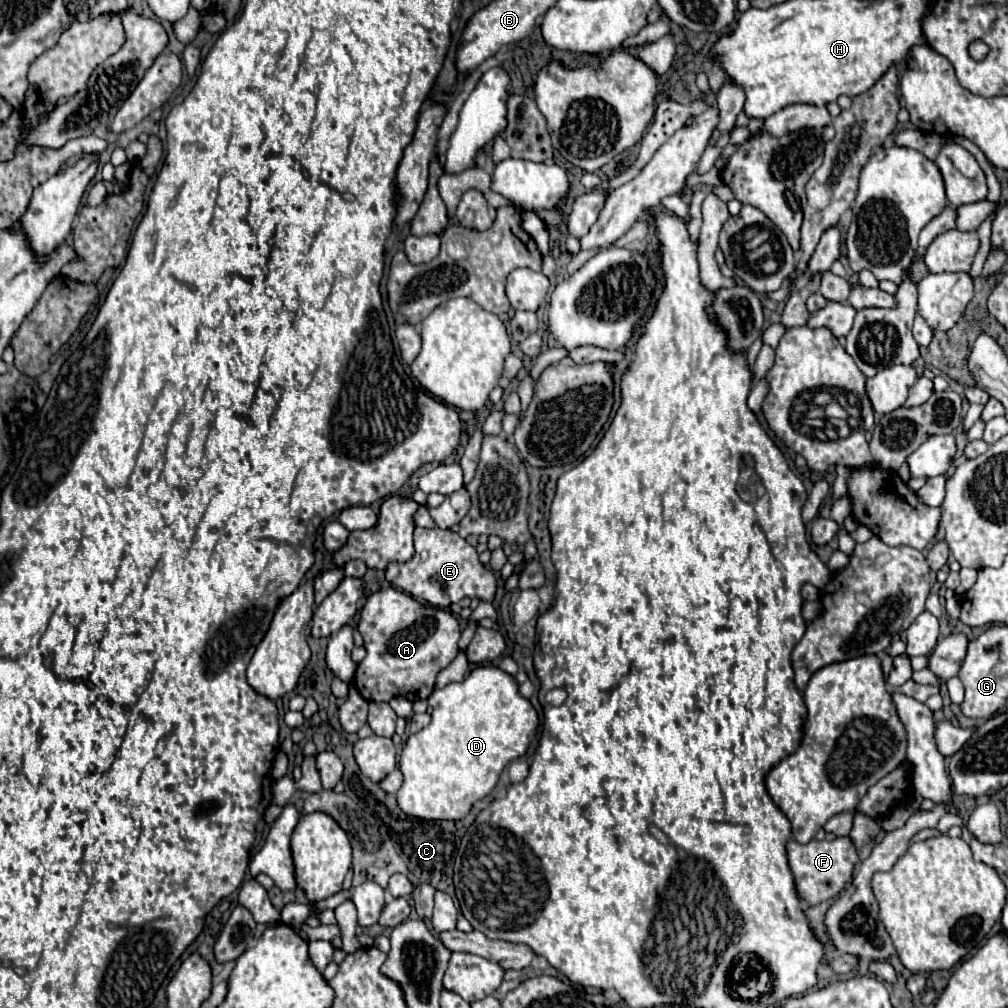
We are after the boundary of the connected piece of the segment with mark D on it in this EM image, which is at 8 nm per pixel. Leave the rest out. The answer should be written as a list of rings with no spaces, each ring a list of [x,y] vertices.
[[[496,666],[474,668],[464,682],[448,684],[442,690],[436,688],[430,694],[428,704],[432,706],[432,722],[424,730],[410,734],[404,744],[400,756],[404,784],[396,792],[396,800],[400,810],[414,818],[462,820],[468,816],[476,800],[482,800],[492,792],[504,766],[526,752],[530,744],[530,734],[536,734],[538,714],[532,704],[520,696],[516,680]]]

